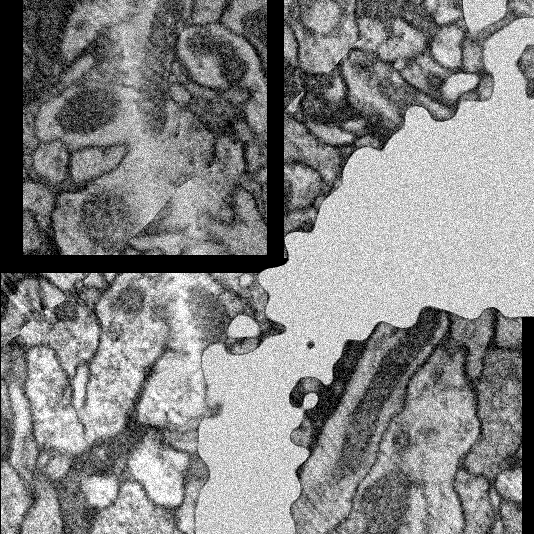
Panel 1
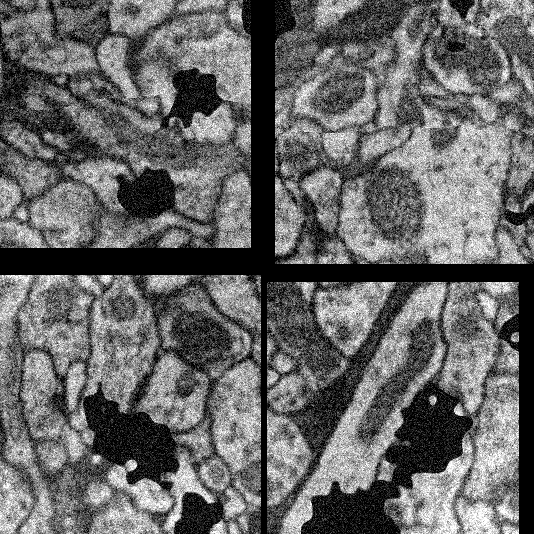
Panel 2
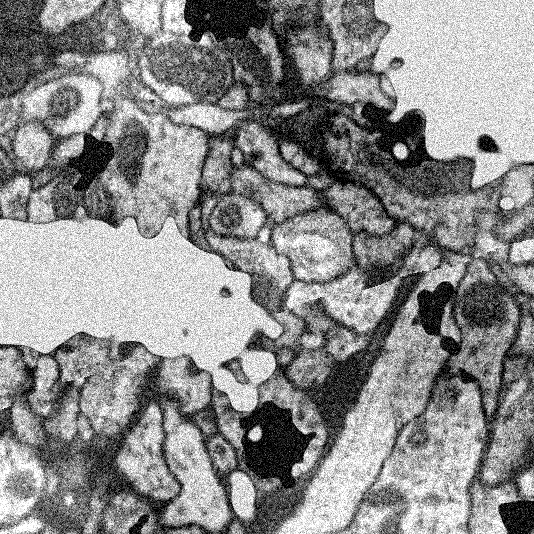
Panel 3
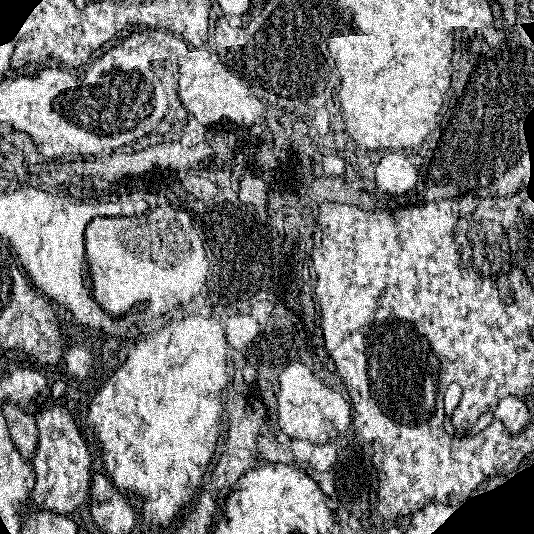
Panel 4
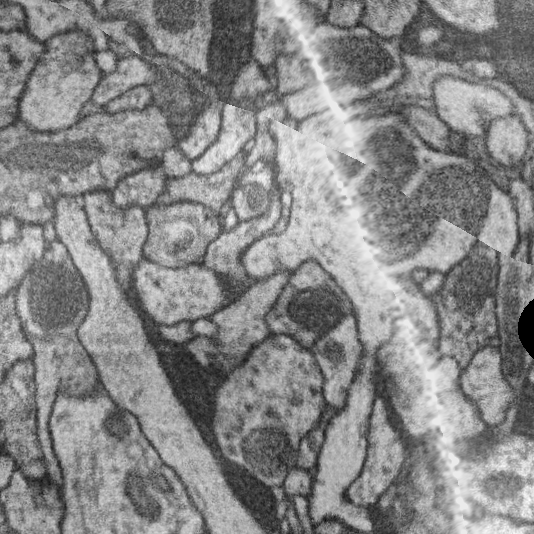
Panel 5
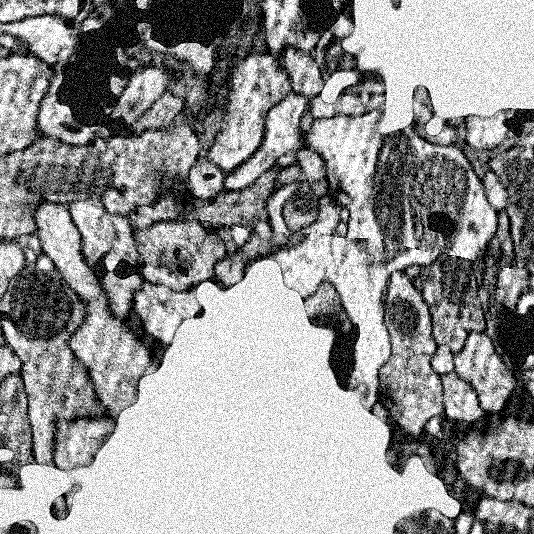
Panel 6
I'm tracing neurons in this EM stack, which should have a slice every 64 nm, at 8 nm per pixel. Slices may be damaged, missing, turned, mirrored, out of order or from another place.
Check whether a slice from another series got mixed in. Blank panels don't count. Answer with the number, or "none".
4

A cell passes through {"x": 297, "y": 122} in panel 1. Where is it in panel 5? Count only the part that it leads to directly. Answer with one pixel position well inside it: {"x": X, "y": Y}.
{"x": 213, "y": 192}

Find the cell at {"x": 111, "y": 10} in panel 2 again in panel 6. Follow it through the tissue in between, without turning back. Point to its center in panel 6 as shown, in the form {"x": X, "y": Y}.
{"x": 46, "y": 38}

